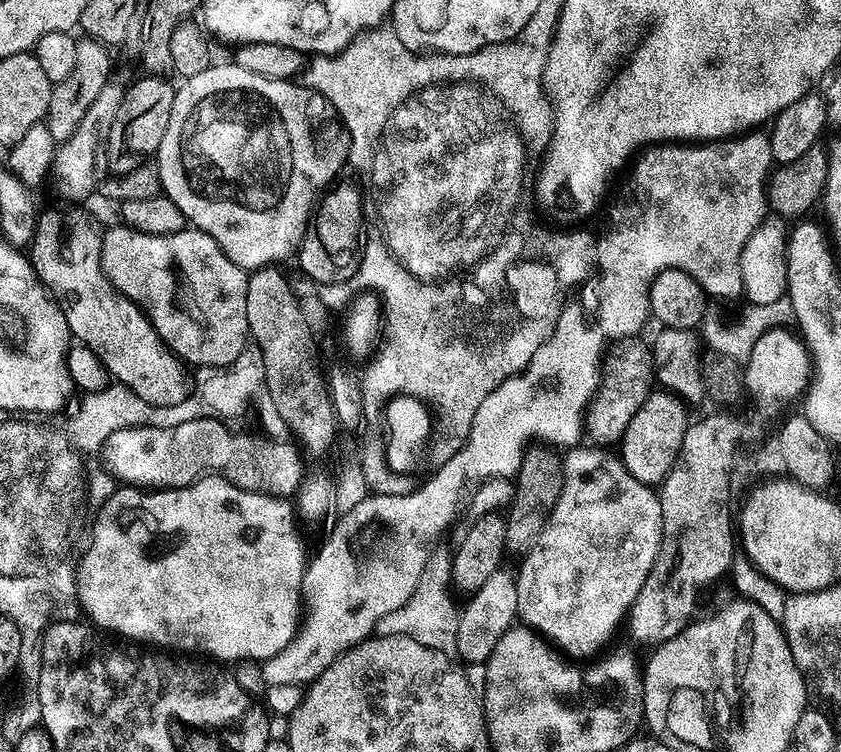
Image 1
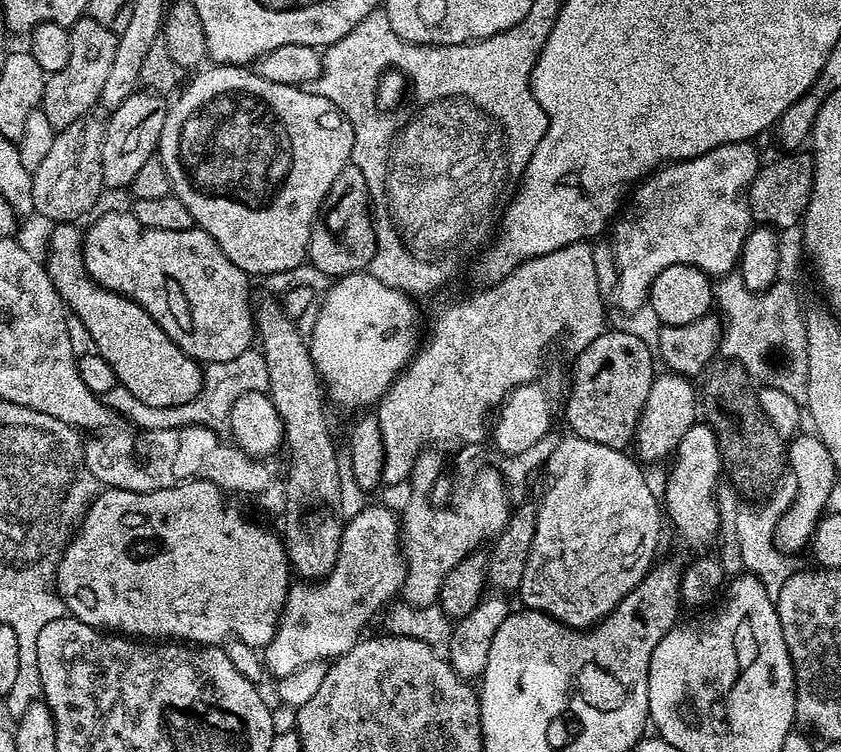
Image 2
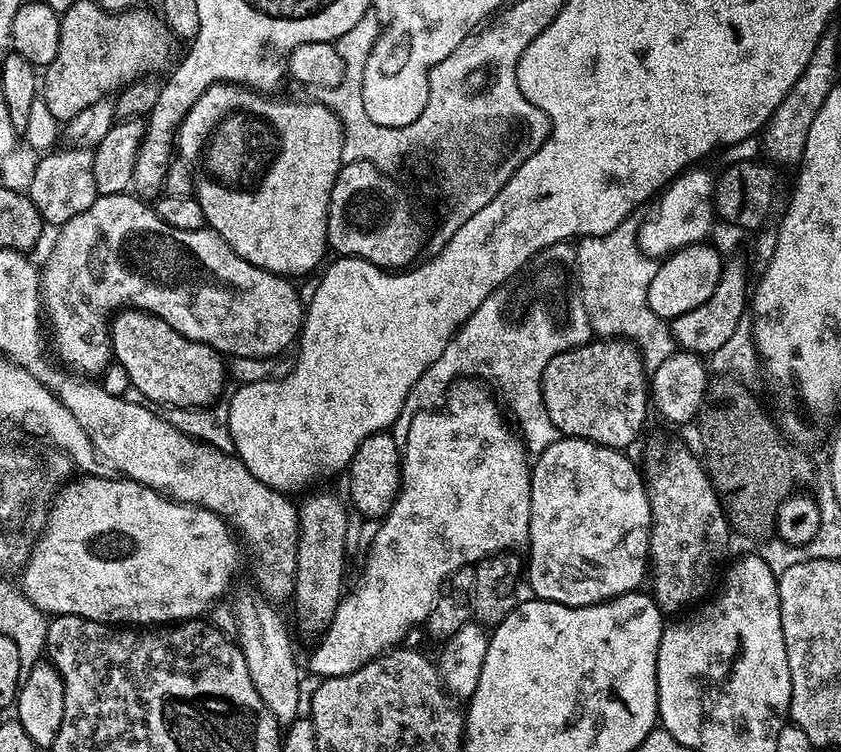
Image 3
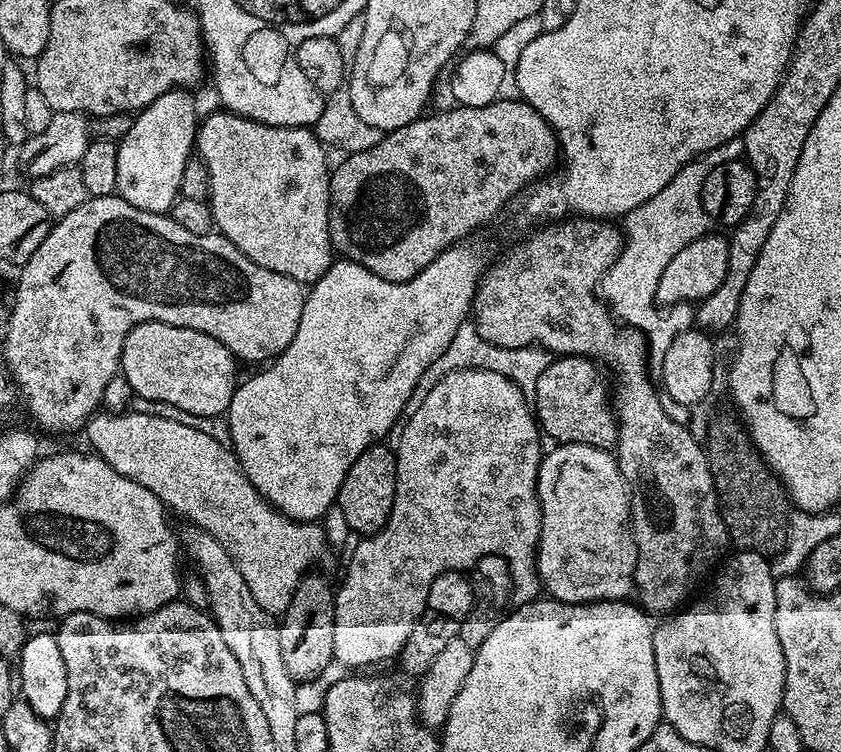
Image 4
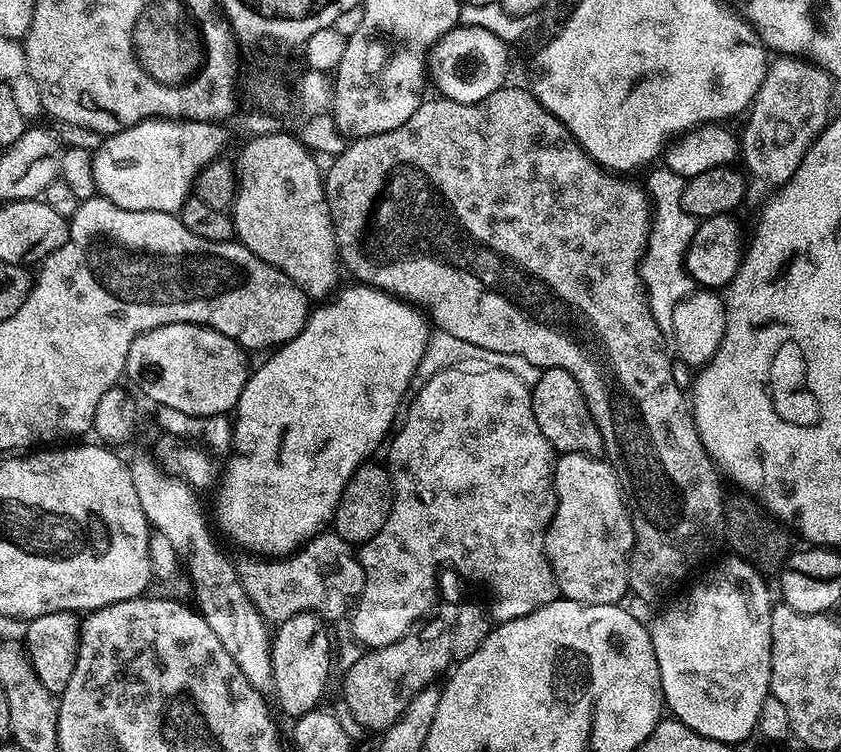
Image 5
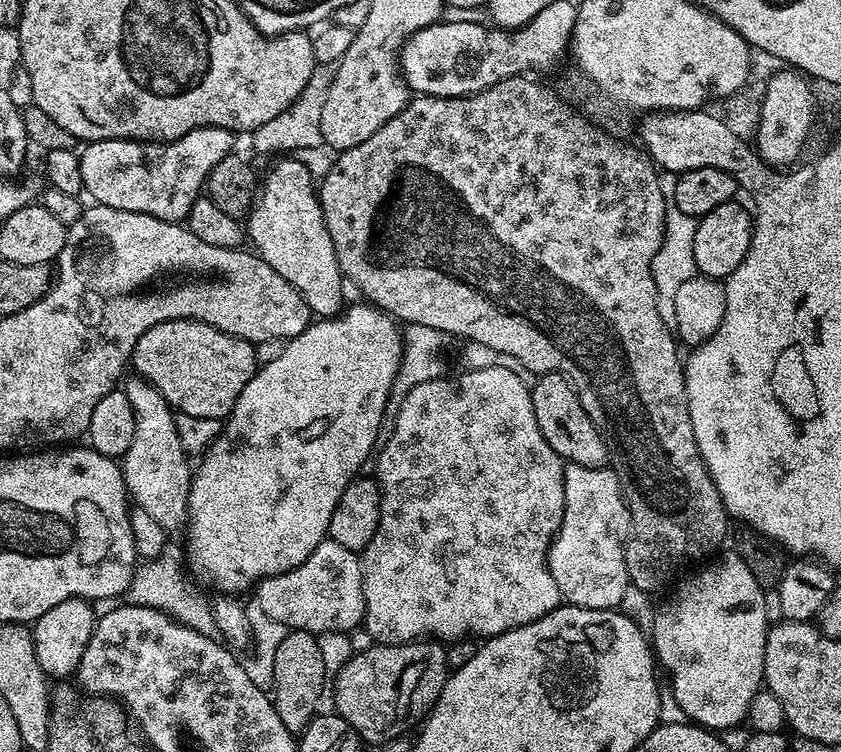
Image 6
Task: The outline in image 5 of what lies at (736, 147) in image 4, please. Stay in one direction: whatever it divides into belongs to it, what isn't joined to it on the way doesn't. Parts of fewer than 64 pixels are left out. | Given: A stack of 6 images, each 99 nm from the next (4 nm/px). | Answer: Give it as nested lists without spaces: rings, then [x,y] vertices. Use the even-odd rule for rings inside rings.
[[[666,166],[653,167],[648,174],[646,192],[650,197],[650,227],[648,244],[645,245],[644,254],[638,261],[638,271],[640,283],[643,284],[648,298],[648,306],[652,310],[652,317],[655,318],[656,325],[664,330],[672,323],[674,306],[694,291],[694,282],[684,267],[684,256],[694,238],[698,220],[682,206],[685,177],[674,174]]]

